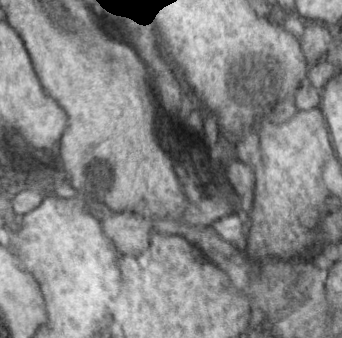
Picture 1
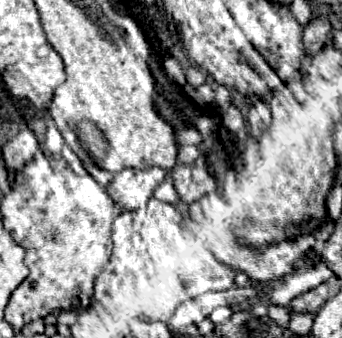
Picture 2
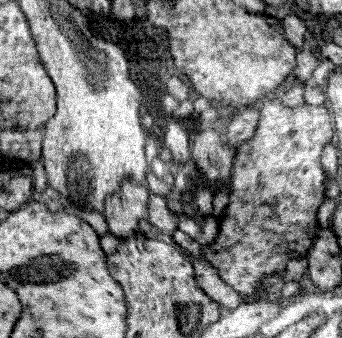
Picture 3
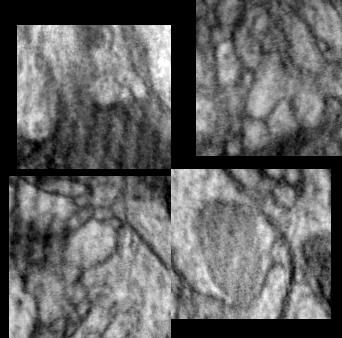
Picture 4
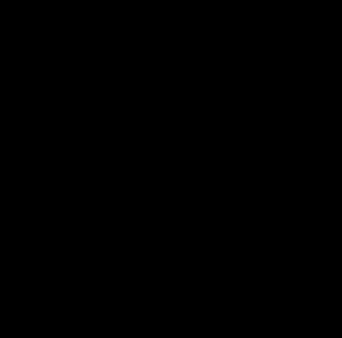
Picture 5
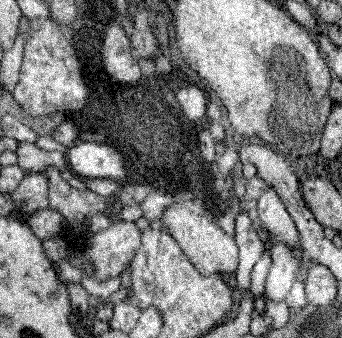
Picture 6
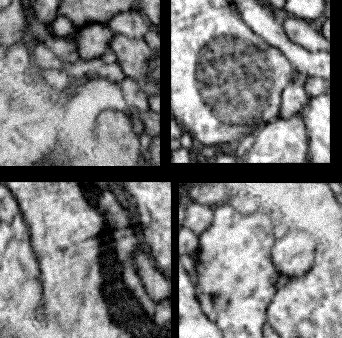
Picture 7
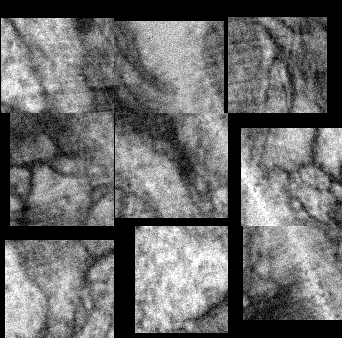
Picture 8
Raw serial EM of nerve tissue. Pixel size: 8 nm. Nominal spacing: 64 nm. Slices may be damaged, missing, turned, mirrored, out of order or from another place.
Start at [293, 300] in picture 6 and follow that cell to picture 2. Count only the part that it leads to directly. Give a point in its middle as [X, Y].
[315, 299]

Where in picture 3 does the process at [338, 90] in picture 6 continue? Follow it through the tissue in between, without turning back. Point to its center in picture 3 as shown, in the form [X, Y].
[315, 97]

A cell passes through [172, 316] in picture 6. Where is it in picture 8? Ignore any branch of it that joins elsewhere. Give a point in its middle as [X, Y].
[170, 274]

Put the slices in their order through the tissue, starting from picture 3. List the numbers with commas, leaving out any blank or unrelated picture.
3, 2, 1, 7, 8, 4, 6

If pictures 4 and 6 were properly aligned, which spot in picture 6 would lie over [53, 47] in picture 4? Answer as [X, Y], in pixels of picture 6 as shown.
[76, 30]

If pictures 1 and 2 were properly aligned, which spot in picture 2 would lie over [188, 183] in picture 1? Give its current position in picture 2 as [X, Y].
[188, 151]

